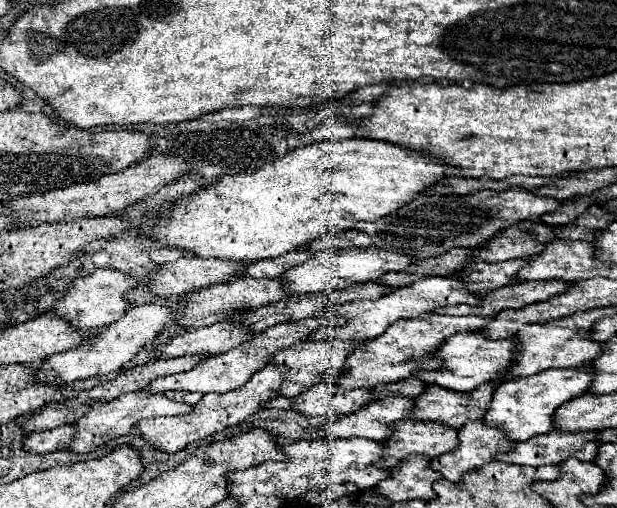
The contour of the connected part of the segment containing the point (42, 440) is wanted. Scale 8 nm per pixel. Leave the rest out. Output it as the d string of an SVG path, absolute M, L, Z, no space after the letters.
M70 424L56 428L56 430L30 434L30 436L26 436L22 450L30 452L30 454L48 454L48 452L62 450L64 446L68 446L72 436L74 436L74 426L70 426Z

